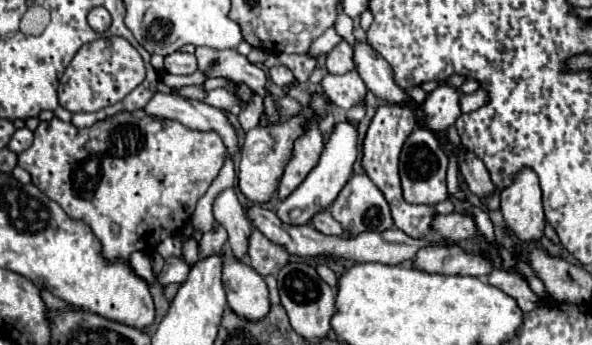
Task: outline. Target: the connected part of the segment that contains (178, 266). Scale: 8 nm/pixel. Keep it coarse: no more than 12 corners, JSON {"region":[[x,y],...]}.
{"region":[[178,256],[166,258],[158,274],[162,286],[182,284],[190,266]]}

